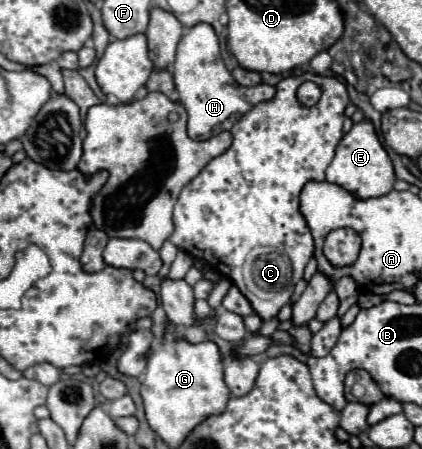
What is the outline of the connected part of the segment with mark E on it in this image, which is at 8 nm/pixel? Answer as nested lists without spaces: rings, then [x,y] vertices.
[[[363,119],[355,123],[349,133],[343,135],[343,139],[335,149],[335,157],[327,167],[327,181],[341,185],[347,191],[353,191],[353,195],[361,195],[361,199],[387,195],[393,189],[393,183],[395,183],[393,165],[375,133],[373,121]]]

